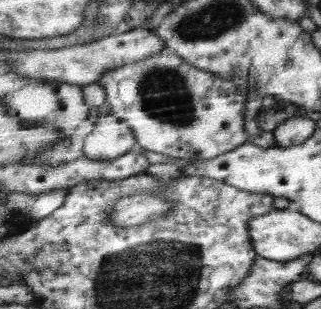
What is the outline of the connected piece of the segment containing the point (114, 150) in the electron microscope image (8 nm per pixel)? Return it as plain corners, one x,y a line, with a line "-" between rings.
107,114
99,119
97,130
86,139
85,157
115,160
138,148
138,137
125,120

